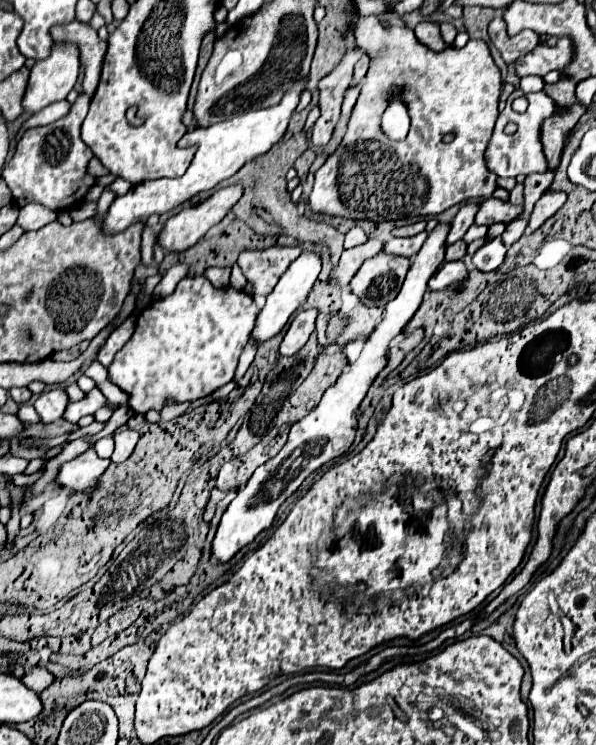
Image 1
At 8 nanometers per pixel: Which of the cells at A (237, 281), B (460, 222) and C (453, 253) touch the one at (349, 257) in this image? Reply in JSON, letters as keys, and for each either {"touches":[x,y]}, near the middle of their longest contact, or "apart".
{"A":"apart","B":"apart","C":"apart"}

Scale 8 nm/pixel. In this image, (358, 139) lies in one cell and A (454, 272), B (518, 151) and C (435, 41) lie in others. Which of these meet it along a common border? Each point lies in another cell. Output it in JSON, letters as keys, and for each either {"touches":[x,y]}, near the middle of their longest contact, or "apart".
{"A":"apart","B":{"touches":[486,149]},"C":{"touches":[425,45]}}

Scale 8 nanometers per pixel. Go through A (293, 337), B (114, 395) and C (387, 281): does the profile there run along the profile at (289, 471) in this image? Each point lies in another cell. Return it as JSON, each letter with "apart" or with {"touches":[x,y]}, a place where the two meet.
{"A":"apart","B":"apart","C":{"touches":[402,282]}}

